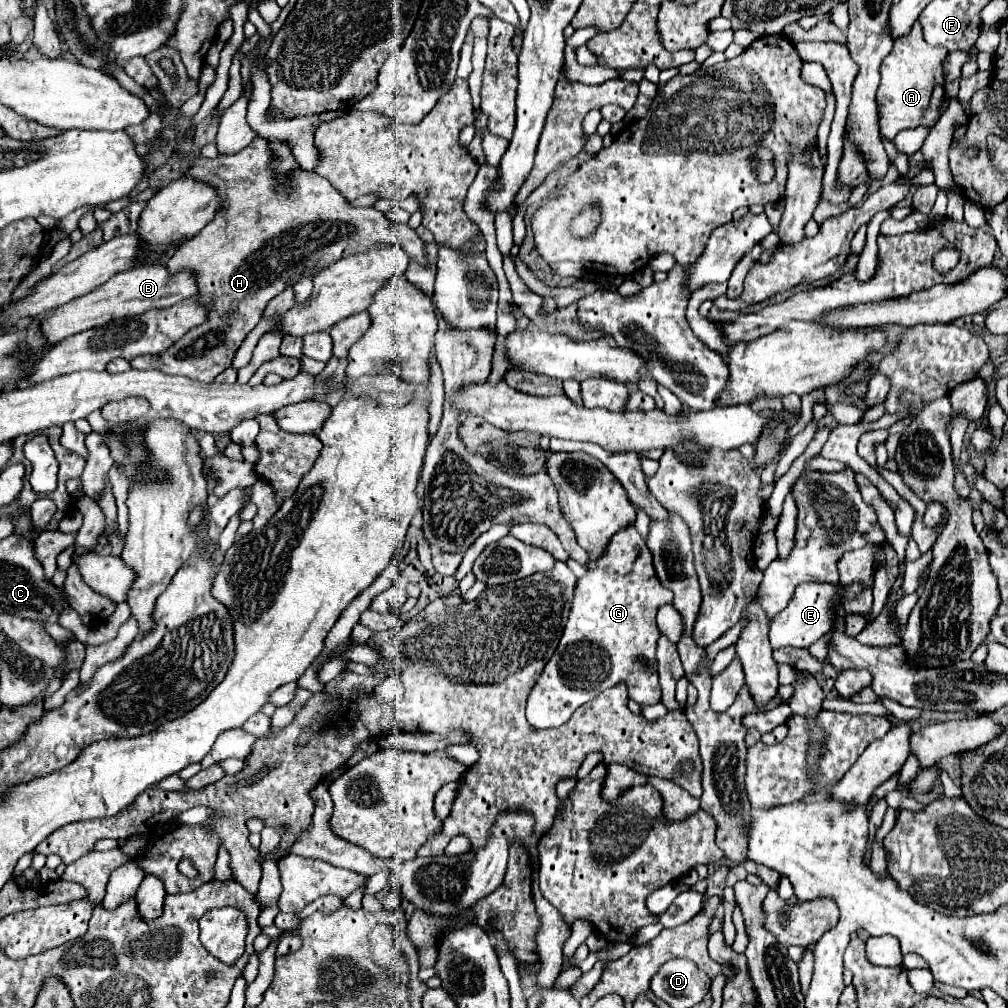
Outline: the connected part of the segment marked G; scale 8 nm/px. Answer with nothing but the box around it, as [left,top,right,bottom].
[528,526,672,728]

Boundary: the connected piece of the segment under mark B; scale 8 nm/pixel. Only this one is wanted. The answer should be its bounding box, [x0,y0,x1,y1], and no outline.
[40,264,198,344]

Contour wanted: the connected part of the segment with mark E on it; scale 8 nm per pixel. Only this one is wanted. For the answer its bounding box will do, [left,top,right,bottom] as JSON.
[770,582,864,648]

